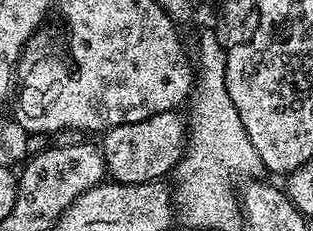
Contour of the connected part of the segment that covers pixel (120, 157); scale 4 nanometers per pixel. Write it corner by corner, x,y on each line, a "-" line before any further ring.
179,111
154,114
142,122
114,126
103,133
102,151
107,175
117,184
150,182
168,175
180,163
186,143
186,120

